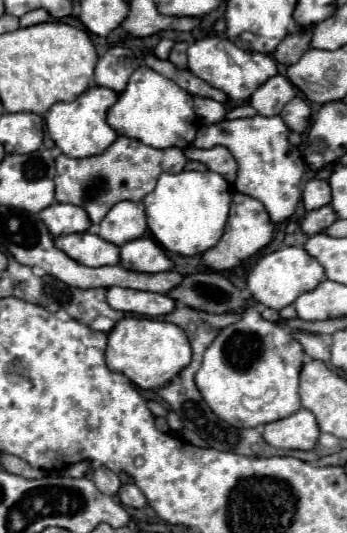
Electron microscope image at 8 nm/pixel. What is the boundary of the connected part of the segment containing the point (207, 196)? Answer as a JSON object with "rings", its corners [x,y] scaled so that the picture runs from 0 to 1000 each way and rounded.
{"rings":[[[522,321],[522,325],[464,325],[452,351],[412,373],[424,422],[447,452],[516,478],[573,478],[625,460],[643,426],[654,418],[666,381],[660,343],[614,321]]]}

